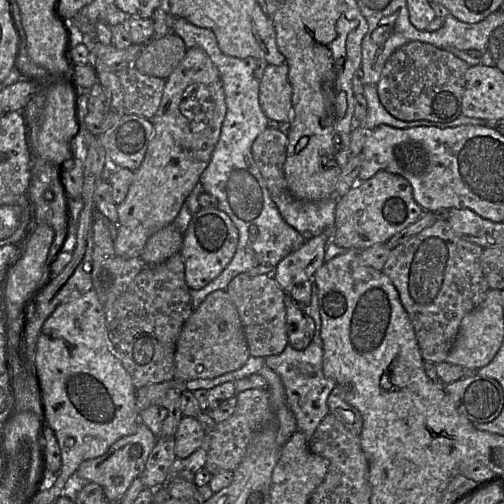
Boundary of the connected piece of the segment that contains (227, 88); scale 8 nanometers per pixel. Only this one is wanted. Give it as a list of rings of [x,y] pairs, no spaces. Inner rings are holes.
[[[170,17],[170,30],[183,40],[187,49],[198,47],[204,50],[219,71],[226,115],[211,160],[199,182],[207,194],[217,199],[217,208],[229,216],[239,235],[235,254],[219,276],[202,289],[190,289],[193,312],[211,292],[226,290],[229,282],[240,273],[271,275],[278,263],[306,240],[281,217],[252,156],[255,139],[270,126],[259,103],[260,80],[254,76],[257,59],[225,55],[211,30],[195,26],[184,18]]]

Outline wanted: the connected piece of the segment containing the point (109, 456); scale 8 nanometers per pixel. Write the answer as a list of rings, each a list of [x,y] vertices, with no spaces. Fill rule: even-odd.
[[[139,421],[134,434],[117,440],[102,456],[82,462],[76,475],[87,483],[92,482],[101,486],[106,499],[114,503],[125,494],[133,480],[140,476],[156,442],[157,437]]]

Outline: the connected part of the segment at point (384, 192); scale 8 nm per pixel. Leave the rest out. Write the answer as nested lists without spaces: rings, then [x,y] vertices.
[[[378,171],[368,180],[357,182],[345,195],[336,200],[332,241],[345,250],[363,250],[383,244],[417,221],[423,212],[414,200],[411,185],[405,178]]]

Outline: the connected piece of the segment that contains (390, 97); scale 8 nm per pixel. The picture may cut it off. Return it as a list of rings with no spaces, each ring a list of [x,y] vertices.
[[[412,41],[387,59],[376,84],[384,108],[401,121],[451,122],[461,113],[462,96],[469,65],[451,52],[434,45]]]

